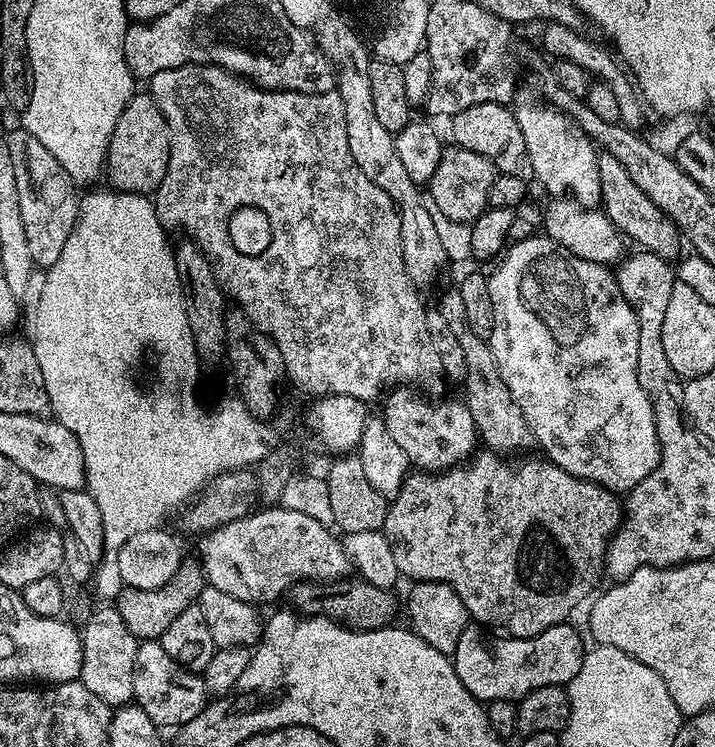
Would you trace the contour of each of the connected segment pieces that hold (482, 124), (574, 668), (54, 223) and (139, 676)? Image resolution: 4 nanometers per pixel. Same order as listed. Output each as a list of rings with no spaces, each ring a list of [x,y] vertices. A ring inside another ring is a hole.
[[[482,102],[478,106],[466,106],[466,110],[450,117],[450,124],[451,143],[455,147],[482,154],[482,158],[486,158],[496,167],[499,175],[522,178],[525,182],[533,179],[530,150],[526,150],[526,137],[522,135],[516,113],[509,105]]]
[[[565,622],[530,638],[503,638],[504,640],[487,640],[479,636],[475,630],[469,630],[458,638],[458,646],[454,653],[454,663],[458,678],[462,678],[462,686],[470,690],[470,694],[481,702],[490,700],[511,700],[519,702],[523,696],[538,690],[542,686],[559,684],[566,686],[578,674],[578,666],[582,666],[582,658],[586,644],[580,641],[580,636],[571,628],[571,623]]]
[[[16,126],[6,137],[18,184],[19,209],[22,210],[23,229],[26,230],[26,246],[30,248],[35,267],[47,270],[54,266],[54,262],[58,262],[58,254],[62,254],[62,246],[66,246],[66,238],[70,238],[70,230],[74,230],[76,216],[82,207],[81,197],[76,197],[78,185],[59,165],[58,159],[24,127]]]
[[[146,640],[137,643],[134,658],[134,694],[135,707],[140,708],[161,730],[181,728],[190,718],[198,718],[205,704],[209,703],[210,693],[204,685],[203,675],[186,670],[166,650],[162,650],[159,640]]]

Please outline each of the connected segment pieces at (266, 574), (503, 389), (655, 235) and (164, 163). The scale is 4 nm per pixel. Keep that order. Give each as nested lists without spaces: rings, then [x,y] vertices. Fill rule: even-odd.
[[[281,506],[264,507],[199,537],[198,563],[211,587],[226,590],[247,604],[263,606],[284,591],[285,595],[294,582],[342,580],[353,571],[352,559],[329,525]]]
[[[452,286],[440,296],[438,309],[446,318],[451,333],[458,338],[462,346],[463,357],[466,358],[466,376],[462,381],[462,399],[470,410],[470,418],[474,418],[476,435],[482,441],[483,447],[489,452],[505,454],[504,452],[520,452],[523,448],[533,447],[534,441],[530,426],[526,426],[526,418],[522,418],[522,410],[518,402],[514,402],[514,394],[502,382],[502,374],[498,374],[498,362],[494,362],[494,354],[487,340],[478,338],[474,330],[470,330],[470,322],[466,322],[466,309],[459,287]]]
[[[600,154],[596,161],[600,179],[600,204],[604,215],[610,218],[613,226],[619,228],[631,243],[632,240],[636,243],[637,249],[653,252],[658,258],[669,262],[675,261],[675,256],[680,252],[680,244],[682,245],[676,223],[668,219],[662,210],[658,210],[658,206],[654,206],[654,202],[650,202],[650,198],[646,198],[646,194],[642,194],[638,186],[634,186],[634,181],[630,174],[626,174],[626,169],[622,167],[622,162],[618,162],[618,158]]]
[[[133,91],[109,139],[106,159],[106,175],[112,183],[109,185],[117,192],[155,193],[162,178],[166,178],[169,162],[168,127],[162,110],[158,110],[158,102],[154,102],[151,91]]]

